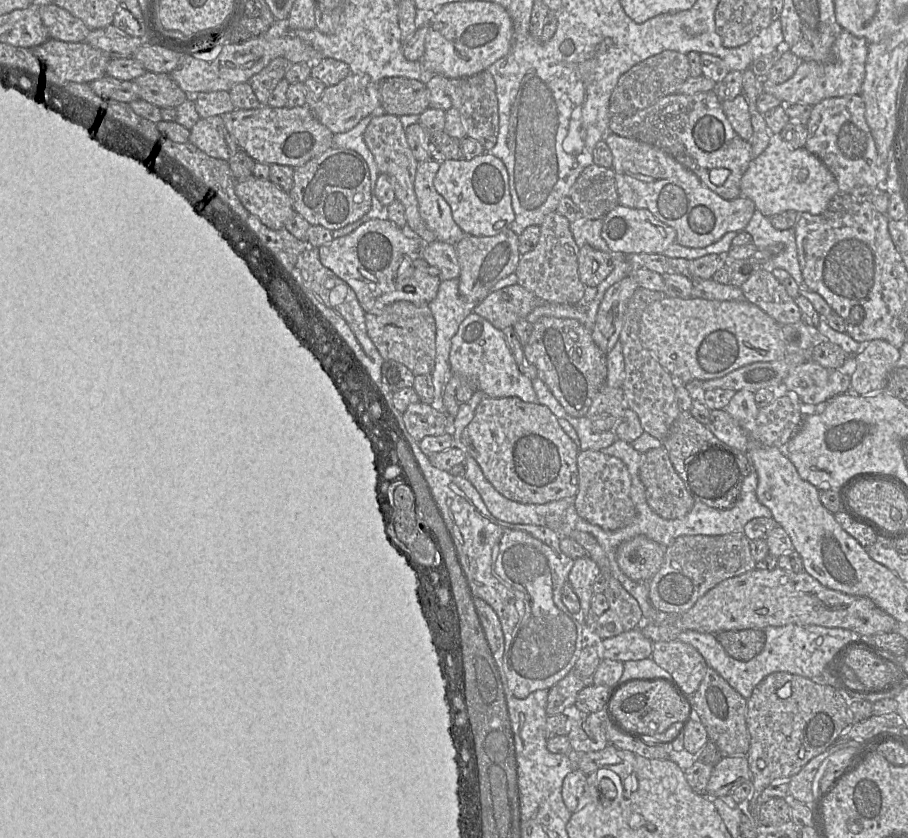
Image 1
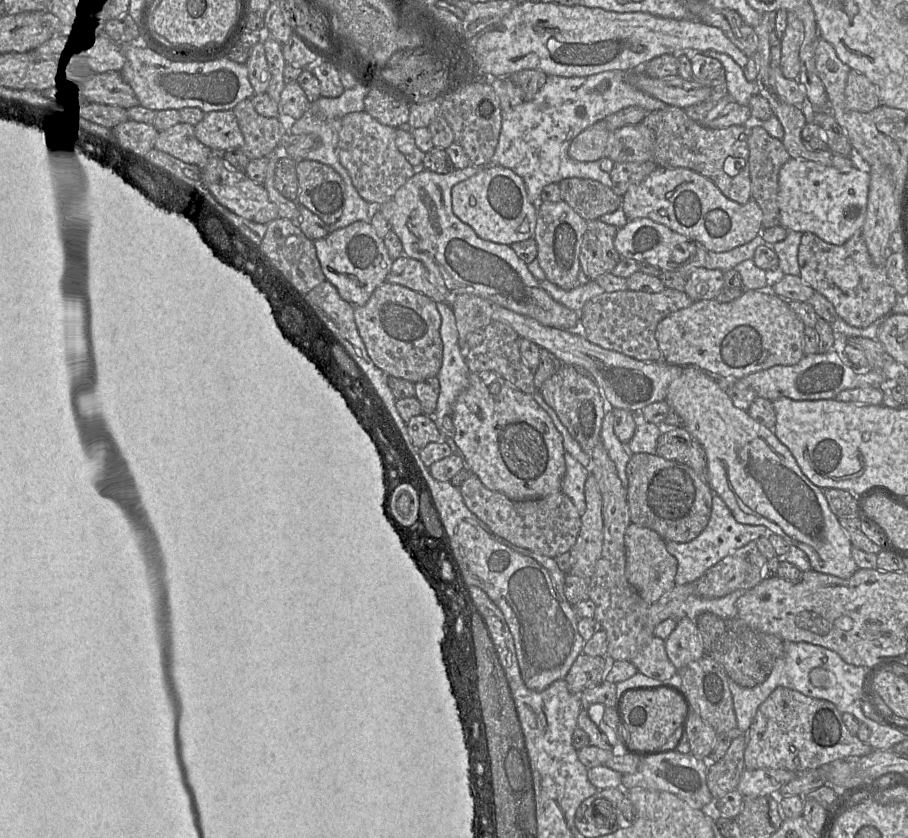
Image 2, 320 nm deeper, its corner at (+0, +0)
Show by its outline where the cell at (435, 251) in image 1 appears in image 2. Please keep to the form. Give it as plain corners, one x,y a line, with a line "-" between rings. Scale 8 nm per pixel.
402,254
393,260
386,282
400,284
430,297
436,303
446,302
452,295
440,286
435,277
419,260

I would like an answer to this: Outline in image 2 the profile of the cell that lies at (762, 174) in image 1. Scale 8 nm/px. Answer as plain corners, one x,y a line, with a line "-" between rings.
856,156
848,172
824,166
817,162
790,158
780,169
778,176
777,204
780,223
787,230
812,233
823,241
840,246
859,231
865,221
869,168

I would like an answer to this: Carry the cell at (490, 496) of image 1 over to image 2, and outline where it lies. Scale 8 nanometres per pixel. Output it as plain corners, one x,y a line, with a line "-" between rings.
565,451
564,459
566,472
562,481
561,492
572,500
578,514
582,516
586,509
584,486
590,474
590,468
581,465
571,454

